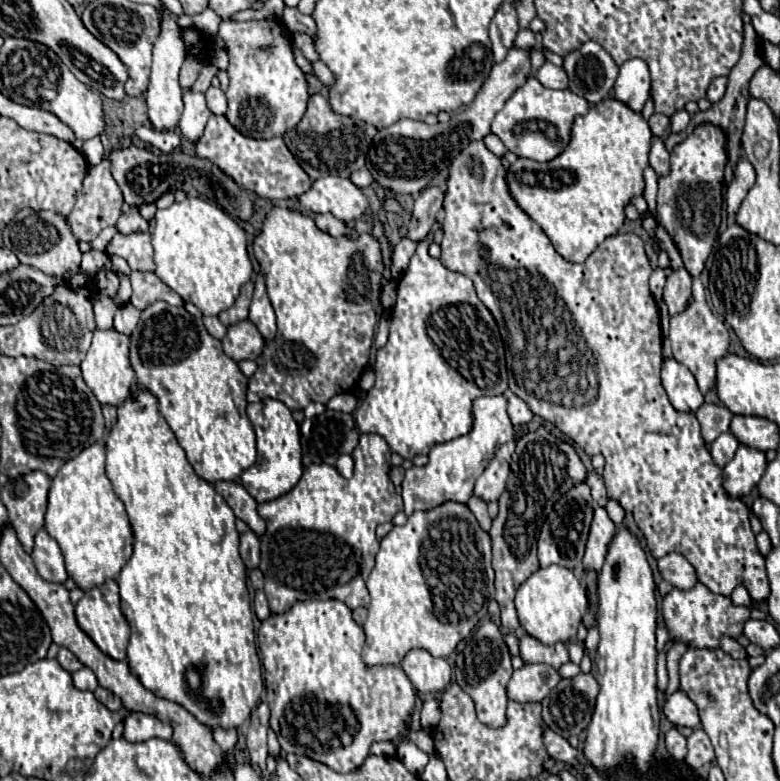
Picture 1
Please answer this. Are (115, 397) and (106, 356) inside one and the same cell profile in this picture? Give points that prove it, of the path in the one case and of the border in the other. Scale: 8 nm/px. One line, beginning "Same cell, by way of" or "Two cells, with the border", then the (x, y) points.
Same cell, by way of (112, 398)

